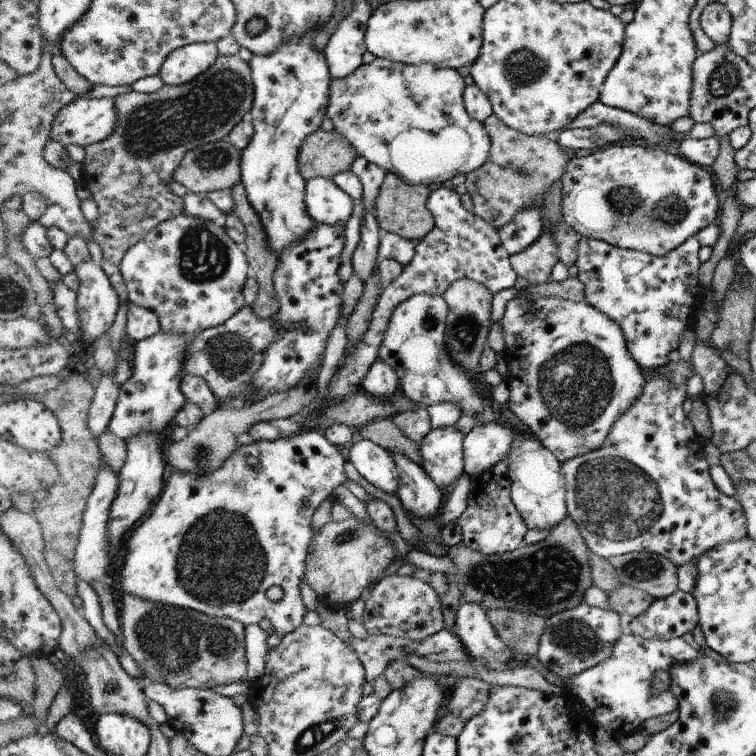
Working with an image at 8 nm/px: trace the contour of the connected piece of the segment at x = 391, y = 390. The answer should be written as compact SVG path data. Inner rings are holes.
M380 357L370 366L366 373L362 387L376 398L391 398L398 390L400 379L397 372L389 363L380 360Z

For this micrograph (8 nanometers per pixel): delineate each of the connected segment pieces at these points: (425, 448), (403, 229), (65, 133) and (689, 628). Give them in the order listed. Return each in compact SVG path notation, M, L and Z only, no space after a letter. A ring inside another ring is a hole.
M456 425L430 429L420 442L420 465L443 489L456 485L458 478L465 473L464 442L465 434L462 434Z
M388 173L376 204L378 226L381 227L382 232L396 233L414 242L420 241L436 224L436 219L428 207L430 196L432 191L426 185L411 185L398 175Z
M81 98L62 109L53 126L52 140L61 142L66 148L72 145L90 146L110 138L117 130L120 120L118 103L113 98Z
M680 589L668 598L654 599L644 614L630 622L632 634L647 639L670 640L691 632L700 624L700 611L693 594Z

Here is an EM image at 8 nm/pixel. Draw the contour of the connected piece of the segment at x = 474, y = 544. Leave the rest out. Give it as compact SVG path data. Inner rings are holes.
M499 462L480 477L471 477L470 492L466 510L456 520L462 530L461 543L482 554L497 555L516 550L524 540L529 524L517 510L512 496L512 479L509 476L509 463Z

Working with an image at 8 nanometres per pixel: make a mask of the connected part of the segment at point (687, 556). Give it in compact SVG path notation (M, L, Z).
M649 372L648 377L650 377L650 382L646 382L645 392L636 398L637 404L629 410L628 414L618 418L604 445L600 446L598 450L594 450L594 452L582 454L582 456L571 458L569 461L562 463L562 472L568 484L568 516L576 522L576 526L578 526L578 530L590 552L600 556L600 558L608 559L634 551L650 551L668 558L670 562L674 563L674 566L680 568L682 564L696 564L698 558L702 554L706 554L708 550L712 550L712 548L717 549L718 546L725 545L726 542L738 542L738 540L746 538L749 534L748 518L745 514L745 508L735 496L726 495L720 490L713 478L710 478L711 472L708 472L708 462L704 460L704 450L702 450L702 444L700 444L700 436L696 434L690 420L682 412L682 402L686 400L686 394L682 392L682 389L674 386L666 372Z

